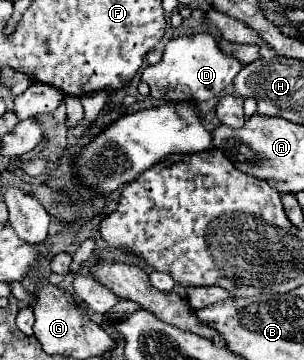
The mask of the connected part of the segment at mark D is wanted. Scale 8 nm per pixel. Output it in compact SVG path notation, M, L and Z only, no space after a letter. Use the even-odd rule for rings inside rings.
M184 34L166 44L162 60L154 66L146 66L140 80L150 86L152 98L162 98L168 102L198 102L210 100L224 92L240 70L242 64L230 56L224 56L216 38L210 34Z

